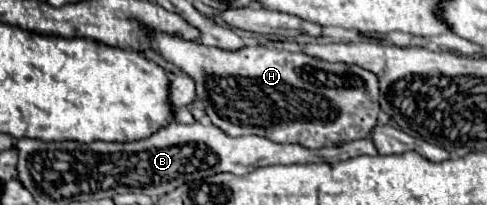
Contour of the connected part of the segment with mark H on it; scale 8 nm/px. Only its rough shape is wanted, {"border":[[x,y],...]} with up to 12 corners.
{"border":[[151,45],[227,135],[365,139],[377,77],[301,51]]}

